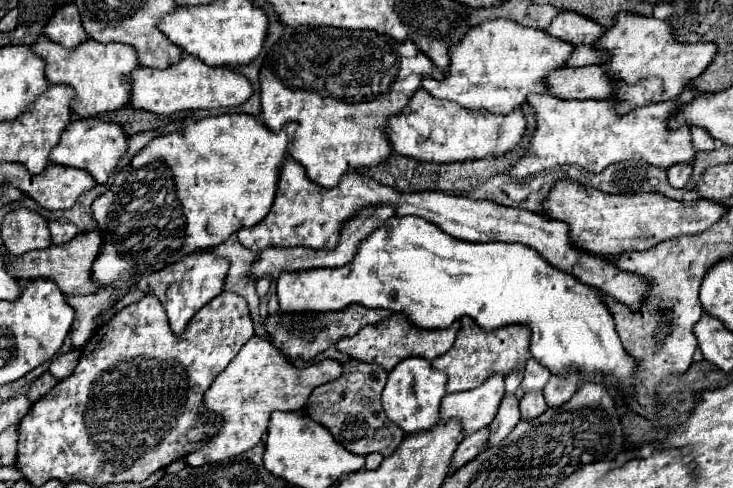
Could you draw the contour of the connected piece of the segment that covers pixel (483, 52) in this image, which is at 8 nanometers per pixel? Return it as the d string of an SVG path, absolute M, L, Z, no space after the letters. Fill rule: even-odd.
M509 19L485 21L463 37L457 45L451 45L451 67L443 81L423 77L423 89L435 99L459 103L469 111L489 111L495 115L507 115L527 103L531 93L547 91L547 73L563 69L563 61L571 57L571 45L559 41L541 29L521 27Z

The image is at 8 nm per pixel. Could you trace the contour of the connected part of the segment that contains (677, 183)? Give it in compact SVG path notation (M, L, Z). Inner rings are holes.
M679 163L679 165L673 165L671 169L667 169L667 177L669 177L669 183L673 185L673 187L685 187L687 183L689 183L689 179L691 179L691 165L683 165L683 163Z

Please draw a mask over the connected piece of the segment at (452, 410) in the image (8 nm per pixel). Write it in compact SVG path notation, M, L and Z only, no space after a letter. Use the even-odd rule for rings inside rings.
M495 375L489 377L483 385L445 395L441 401L441 417L439 423L447 423L451 419L459 419L463 435L477 433L487 427L499 407L499 401L505 395L505 377Z

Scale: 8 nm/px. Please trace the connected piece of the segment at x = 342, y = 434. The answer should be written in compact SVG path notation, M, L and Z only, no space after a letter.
M351 361L345 369L345 375L313 389L305 405L305 413L313 421L329 429L335 441L339 441L339 445L343 445L347 451L363 457L369 453L381 453L383 457L389 457L405 439L405 433L397 425L393 425L381 409L381 391L385 387L385 381L387 371L383 367Z

